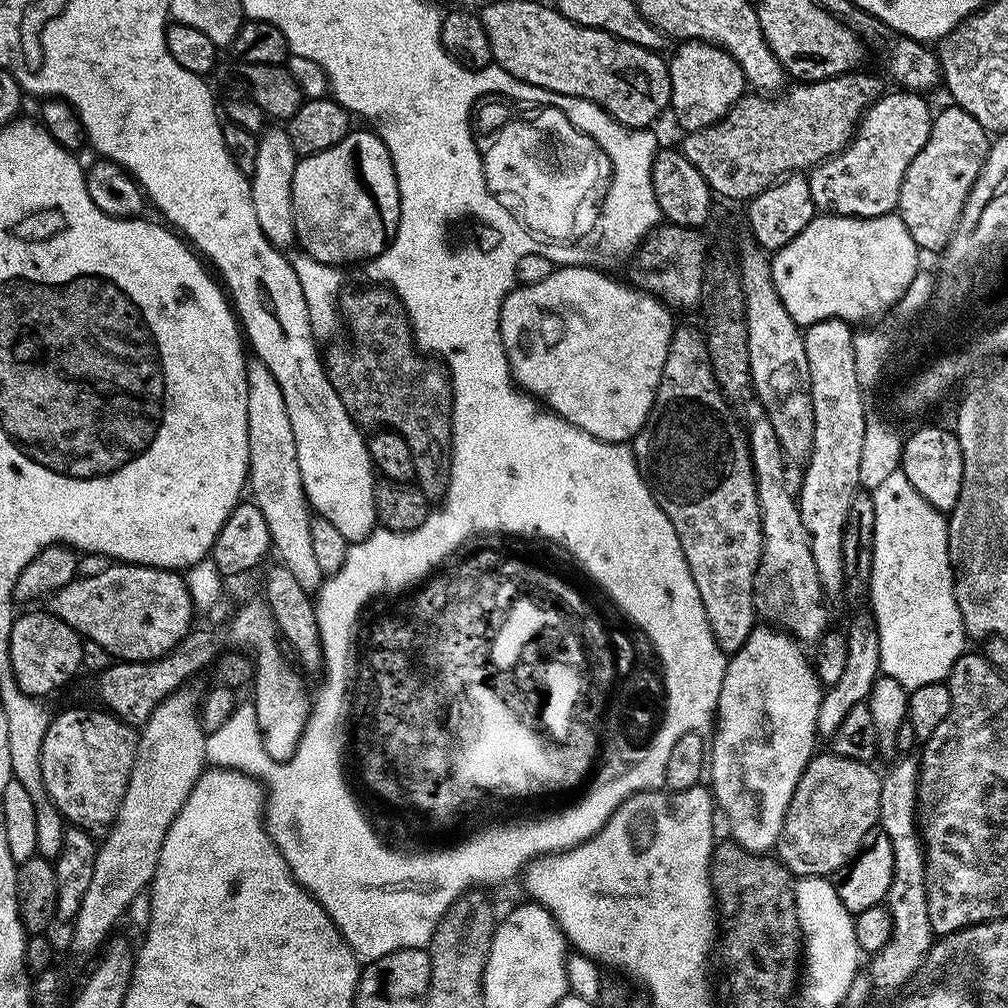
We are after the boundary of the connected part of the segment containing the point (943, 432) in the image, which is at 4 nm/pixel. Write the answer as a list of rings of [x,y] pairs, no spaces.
[[[928,424],[920,428],[912,437],[903,441],[903,452],[900,468],[910,478],[910,486],[930,502],[940,512],[952,511],[958,502],[958,494],[962,490],[962,450],[955,431],[939,428],[936,424]]]

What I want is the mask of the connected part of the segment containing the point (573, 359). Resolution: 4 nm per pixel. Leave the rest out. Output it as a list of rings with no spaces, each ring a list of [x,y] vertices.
[[[592,266],[557,267],[540,282],[513,287],[508,297],[502,302],[500,307],[500,337],[504,343],[504,355],[509,362],[512,379],[524,392],[539,398],[562,419],[580,427],[586,434],[611,444],[623,444],[631,441],[640,433],[641,426],[644,425],[650,414],[652,403],[656,397],[656,387],[659,386],[662,378],[662,366],[666,362],[666,354],[674,331],[672,316],[667,311],[671,312],[657,297],[632,286],[627,288],[626,285],[619,284],[618,281],[611,280],[610,277],[603,276],[600,272],[595,272]]]

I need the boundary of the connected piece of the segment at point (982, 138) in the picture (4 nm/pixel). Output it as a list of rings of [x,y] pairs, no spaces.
[[[950,104],[948,108],[935,113],[930,138],[910,162],[903,176],[897,204],[900,219],[921,251],[940,252],[947,247],[969,190],[973,188],[990,148],[989,133],[968,111]]]

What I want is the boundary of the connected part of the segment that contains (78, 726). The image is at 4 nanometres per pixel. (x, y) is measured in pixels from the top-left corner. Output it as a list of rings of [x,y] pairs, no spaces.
[[[96,708],[57,711],[46,730],[46,738],[42,738],[40,751],[42,782],[48,796],[71,827],[82,828],[89,834],[113,827],[130,782],[138,739],[133,725]]]

